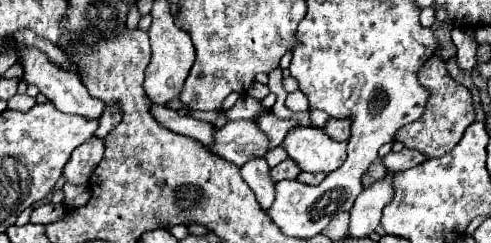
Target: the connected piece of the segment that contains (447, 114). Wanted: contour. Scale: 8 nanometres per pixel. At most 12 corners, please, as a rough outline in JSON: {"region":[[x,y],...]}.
{"region":[[432,56],[426,114],[398,130],[406,148],[448,154],[474,120],[472,96]]}

